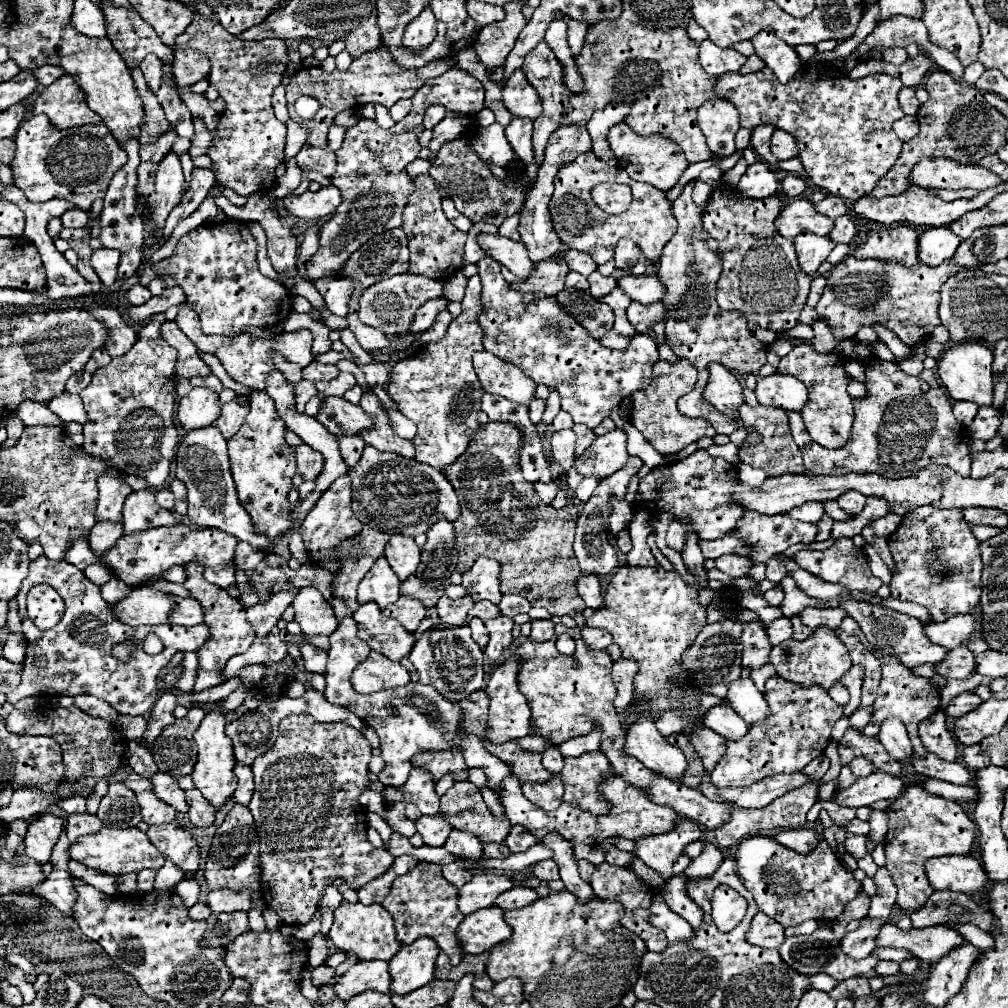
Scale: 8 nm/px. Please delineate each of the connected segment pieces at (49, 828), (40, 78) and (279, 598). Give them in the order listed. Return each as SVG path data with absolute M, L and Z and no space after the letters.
M44 814L34 824L28 826L26 832L26 854L40 864L50 860L52 848L58 842L60 834L64 832L64 822L58 816Z
M40 66L40 68L34 68L30 70L32 76L36 76L36 82L42 84L42 86L50 86L56 78L60 78L64 74L64 68L60 66Z
M286 590L286 592L272 594L270 600L264 604L246 608L246 618L252 624L252 628L256 630L258 638L266 638L272 632L272 628L278 624L282 612L290 606L292 600L294 600L292 590Z

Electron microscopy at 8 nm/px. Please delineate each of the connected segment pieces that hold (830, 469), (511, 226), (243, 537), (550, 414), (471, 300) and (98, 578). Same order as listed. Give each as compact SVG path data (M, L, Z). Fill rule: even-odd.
M870 354L864 362L866 396L852 400L854 426L850 440L844 448L826 450L820 444L802 448L806 474L848 474L848 472L874 472L890 474L890 478L913 476L928 464L942 464L954 472L970 474L970 442L968 432L958 424L952 414L952 404L946 388L940 384L932 370L920 376L930 378L930 390L920 390L920 376L908 376L900 370L898 362L884 362ZM848 448L848 454L846 454Z
M518 214L506 218L506 220L500 224L498 234L500 234L500 236L506 236L506 238L510 238L510 240L520 240L520 234L518 234Z
M216 426L200 428L196 432L186 432L176 452L176 478L182 480L188 488L188 520L198 528L218 528L236 536L240 542L248 542L258 552L268 552L272 540L264 534L258 534L252 518L244 512L236 496L236 486L232 480L226 440L222 438Z
M550 392L550 396L546 398L546 412L542 416L542 422L552 422L558 412L560 412L560 394Z
M472 276L468 278L462 300L462 314L450 322L446 336L440 342L426 344L416 356L396 360L386 384L386 392L400 406L400 412L418 426L414 438L416 460L436 470L444 470L446 464L452 464L468 448L468 442L478 430L480 396L484 394L472 368L472 354L484 350L478 316L480 278Z
M92 564L92 566L88 566L88 568L84 570L84 574L86 574L86 578L90 578L94 584L100 584L100 586L104 586L104 584L112 578L112 574L108 574L108 572L102 568L102 564Z

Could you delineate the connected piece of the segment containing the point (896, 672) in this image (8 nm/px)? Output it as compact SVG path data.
M882 656L882 680L880 680L878 696L876 696L874 704L872 704L870 722L882 724L888 718L900 718L904 722L908 734L910 734L910 740L912 740L912 746L914 746L914 754L918 758L924 758L928 754L928 750L924 748L924 744L918 738L918 724L922 720L930 718L938 708L940 708L940 690L934 688L928 678L916 676L910 668L900 664L896 658Z

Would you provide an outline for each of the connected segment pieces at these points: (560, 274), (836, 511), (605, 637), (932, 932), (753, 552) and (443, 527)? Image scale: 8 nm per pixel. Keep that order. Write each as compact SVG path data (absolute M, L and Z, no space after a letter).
M544 260L536 266L536 272L532 280L524 282L510 282L510 288L516 292L524 294L544 294L544 296L554 296L564 288L564 278L570 272L570 268L562 262L554 260Z
M836 500L825 502L825 513L828 514L830 518L834 518L836 522L844 522L844 520L852 518L852 514L842 512L842 508L840 508Z
M582 628L582 638L592 648L608 648L612 644L612 636L604 628Z
M886 924L876 936L876 946L908 948L920 960L932 964L952 952L952 948L960 948L960 944L966 944L966 940L950 926L932 926L922 930L912 928L910 932L904 932L896 924Z
M748 510L742 520L738 522L736 530L724 538L718 540L700 540L702 554L706 558L718 558L722 554L742 554L750 556L754 562L768 562L774 554L784 552L788 546L798 544L798 542L814 542L818 534L816 524L806 524L806 522L794 522L788 514L780 516L760 516L758 512Z
M438 520L430 530L428 530L428 542L422 548L422 562L418 564L418 570L402 582L400 586L400 594L402 596L412 596L416 600L420 600L426 608L436 606L436 602L442 596L442 590L450 584L450 574L456 568L458 562L458 552L454 548L454 528L452 522L448 520Z

